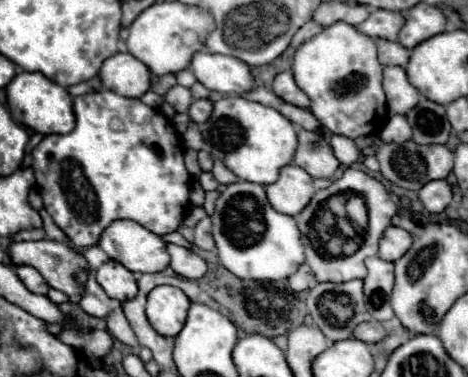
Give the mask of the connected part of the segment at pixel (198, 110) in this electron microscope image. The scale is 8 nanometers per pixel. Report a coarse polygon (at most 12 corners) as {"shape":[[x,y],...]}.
{"shape":[[197,99],[187,113],[195,123],[205,123],[213,111],[209,99]]}

